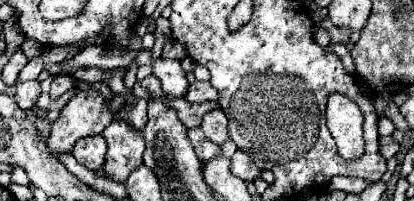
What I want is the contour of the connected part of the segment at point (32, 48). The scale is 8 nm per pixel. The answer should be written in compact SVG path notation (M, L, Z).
M25 40L21 46L21 50L26 55L26 57L31 60L35 57L39 57L44 50L44 46L41 44L32 41L32 40Z

